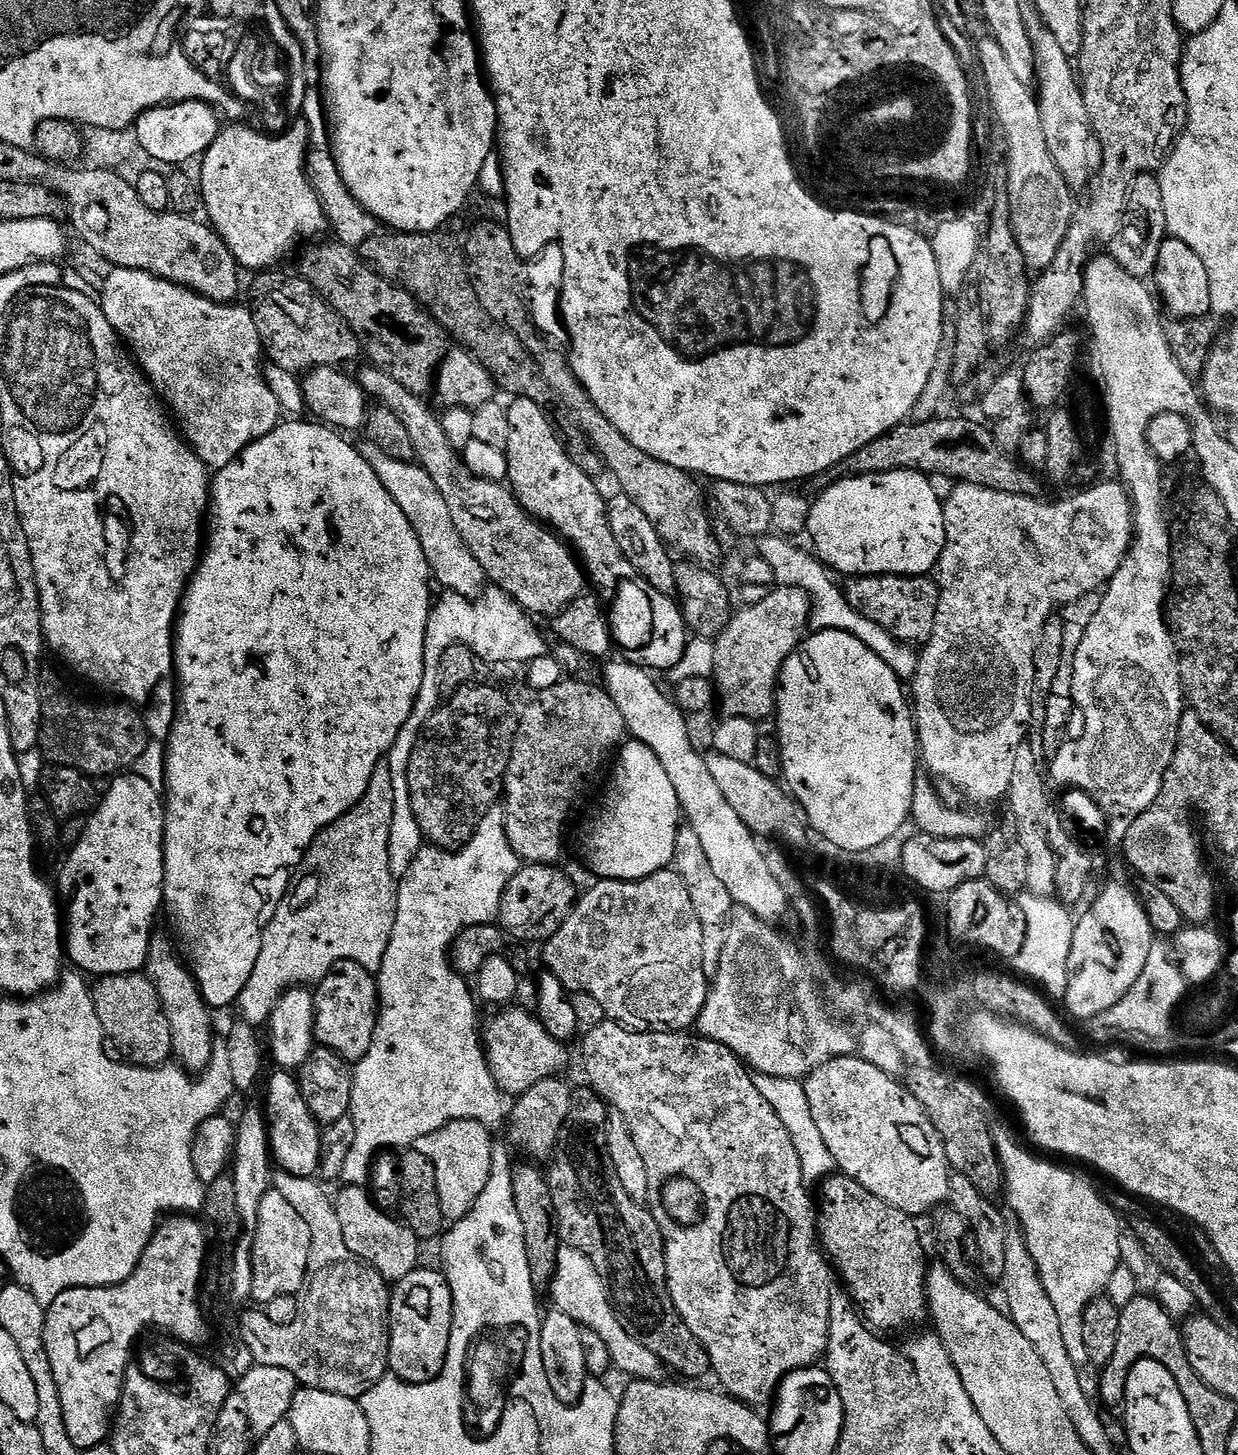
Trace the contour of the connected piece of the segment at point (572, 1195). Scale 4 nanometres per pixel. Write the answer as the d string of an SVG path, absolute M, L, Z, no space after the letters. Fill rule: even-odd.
M577 1087L573 1091L570 1114L562 1126L556 1148L551 1154L550 1163L547 1165L549 1168L546 1168L561 1241L567 1247L586 1254L586 1258L594 1262L594 1270L598 1270L598 1274L604 1279L604 1285L608 1287L608 1299L612 1301L612 1309L616 1311L626 1334L630 1334L634 1342L646 1346L646 1350L650 1350L650 1354L658 1357L665 1369L672 1371L673 1368L680 1375L677 1377L688 1382L699 1381L696 1380L699 1376L709 1375L712 1363L706 1350L686 1326L686 1322L682 1322L672 1296L668 1293L664 1239L660 1228L656 1225L652 1213L635 1204L630 1194L622 1190L622 1182L618 1182L618 1174L614 1174L606 1146L609 1105L604 1103L604 1099L593 1088L583 1087Z

